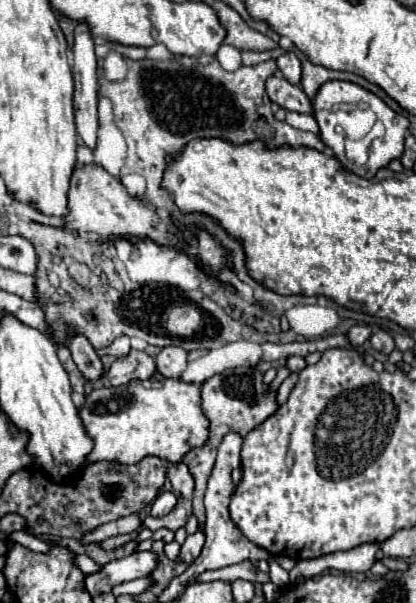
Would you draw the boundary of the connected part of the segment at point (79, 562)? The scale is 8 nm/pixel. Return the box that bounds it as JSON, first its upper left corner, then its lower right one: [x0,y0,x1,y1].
[75,555,101,575]

